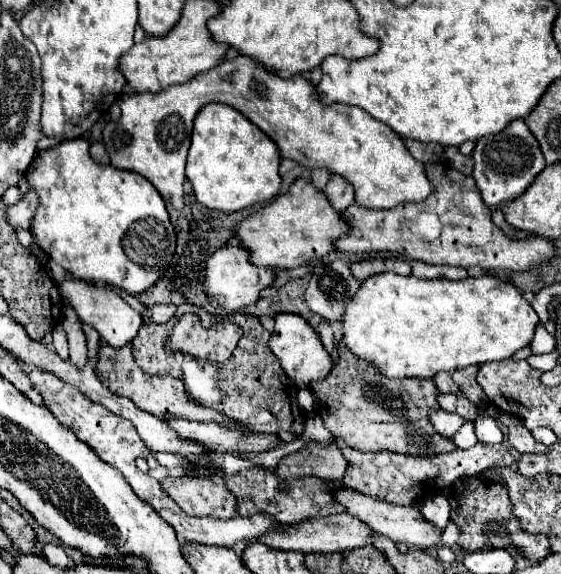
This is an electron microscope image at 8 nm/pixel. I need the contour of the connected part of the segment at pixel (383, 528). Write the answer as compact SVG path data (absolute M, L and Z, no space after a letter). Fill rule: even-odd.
M342 488L334 492L336 500L348 508L348 512L356 518L360 518L362 522L366 522L372 530L388 536L394 542L404 542L410 548L418 548L418 550L434 550L440 544L442 532L434 528L418 510L418 506L396 506L396 504L388 504L388 502L380 502L380 500L372 500L370 496L364 496L362 492L356 492L352 488Z

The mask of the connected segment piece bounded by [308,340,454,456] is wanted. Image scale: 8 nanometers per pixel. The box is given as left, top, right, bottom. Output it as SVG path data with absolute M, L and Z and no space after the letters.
M338 340L340 358L324 380L316 380L308 386L316 398L316 412L324 420L324 426L344 440L348 446L368 452L368 450L390 450L400 454L426 456L436 452L452 452L454 444L436 432L430 422L430 414L440 408L438 388L432 380L388 380L380 376L372 364L356 360L344 342Z

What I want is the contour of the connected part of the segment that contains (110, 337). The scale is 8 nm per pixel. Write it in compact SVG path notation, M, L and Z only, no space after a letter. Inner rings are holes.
M66 278L58 288L60 288L62 296L68 298L70 306L76 310L80 320L94 326L100 332L104 342L112 344L114 348L120 348L120 346L124 346L126 342L132 342L138 336L138 332L140 332L140 328L144 324L142 316L134 308L130 308L118 294L108 290L104 284L92 286L92 284L86 284L84 280Z

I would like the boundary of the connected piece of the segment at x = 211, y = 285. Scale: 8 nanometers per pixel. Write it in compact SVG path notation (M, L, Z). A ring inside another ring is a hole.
M226 244L224 248L216 250L208 264L206 264L206 282L204 290L210 296L210 300L224 308L228 314L238 312L240 308L246 308L248 304L254 304L260 298L260 292L268 286L272 286L276 280L276 272L272 268L260 268L250 262L250 252L244 246Z

